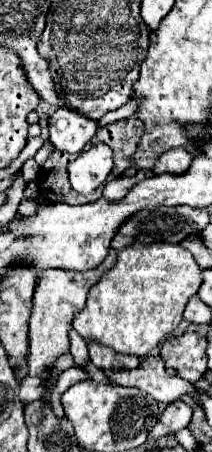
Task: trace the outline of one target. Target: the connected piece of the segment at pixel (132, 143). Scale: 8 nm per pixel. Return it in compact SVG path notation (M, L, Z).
M136 116L112 122L96 132L96 138L92 138L92 144L98 144L98 142L108 144L114 152L114 162L118 162L112 172L112 178L122 176L124 170L132 166L130 158L134 156L142 134L144 134L144 122L140 122Z

